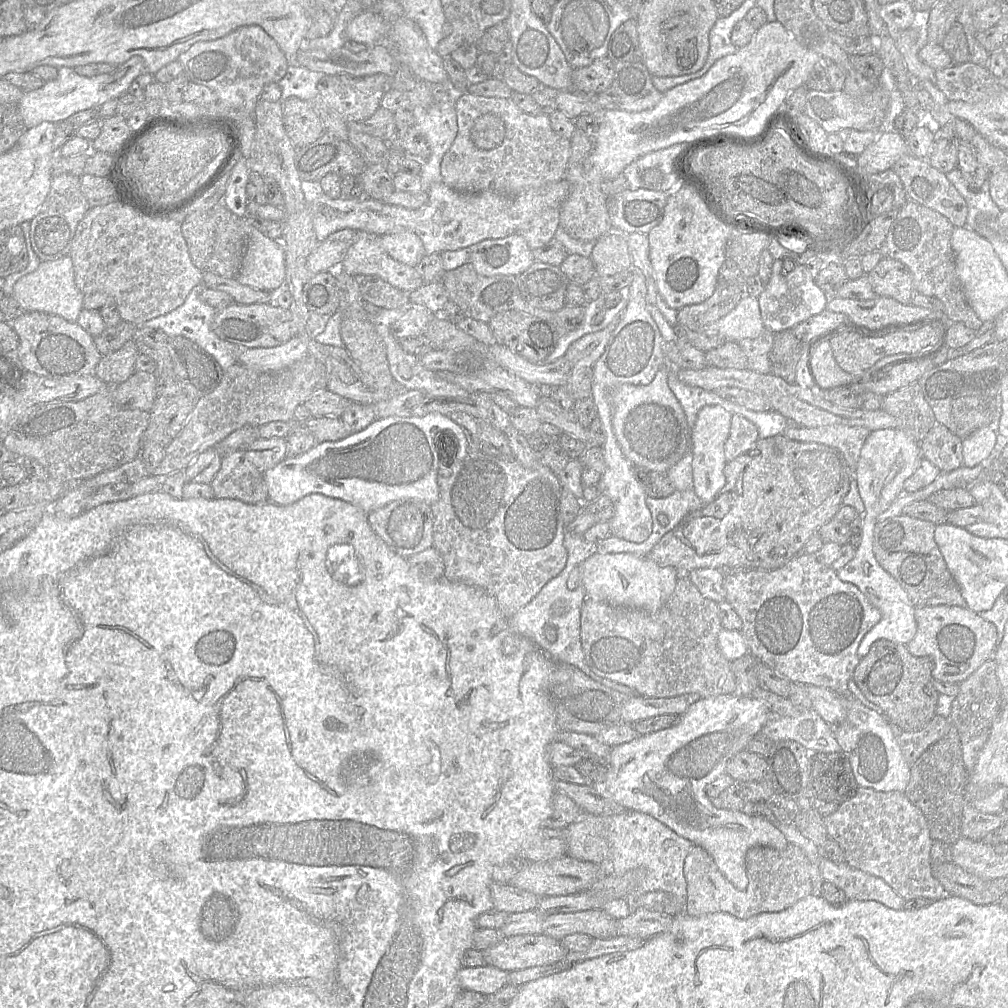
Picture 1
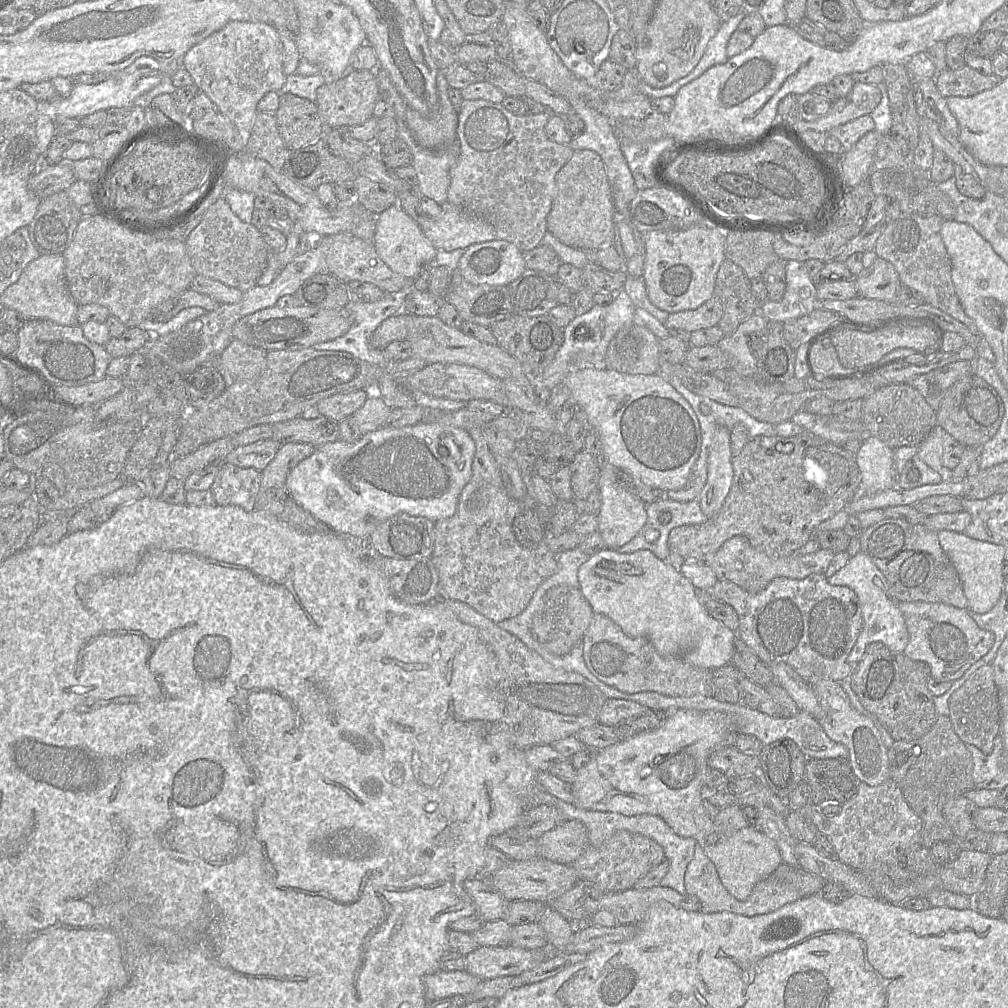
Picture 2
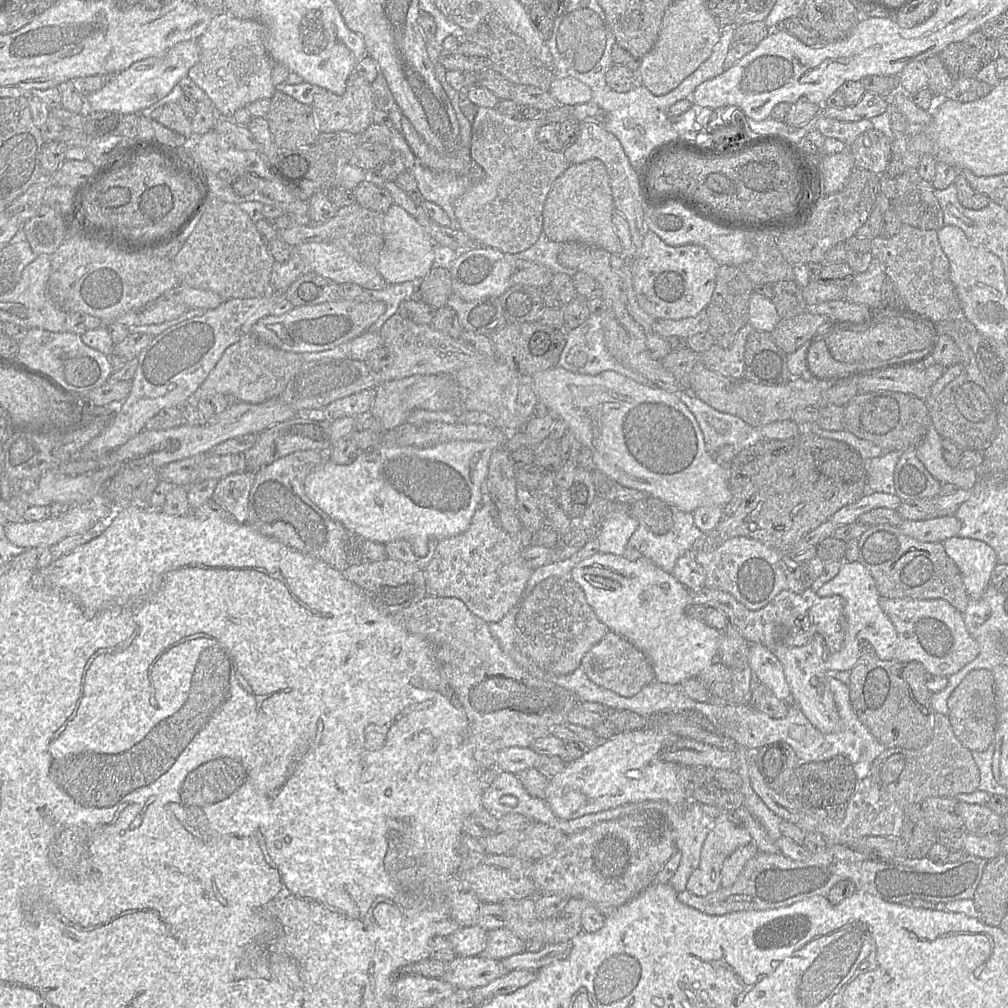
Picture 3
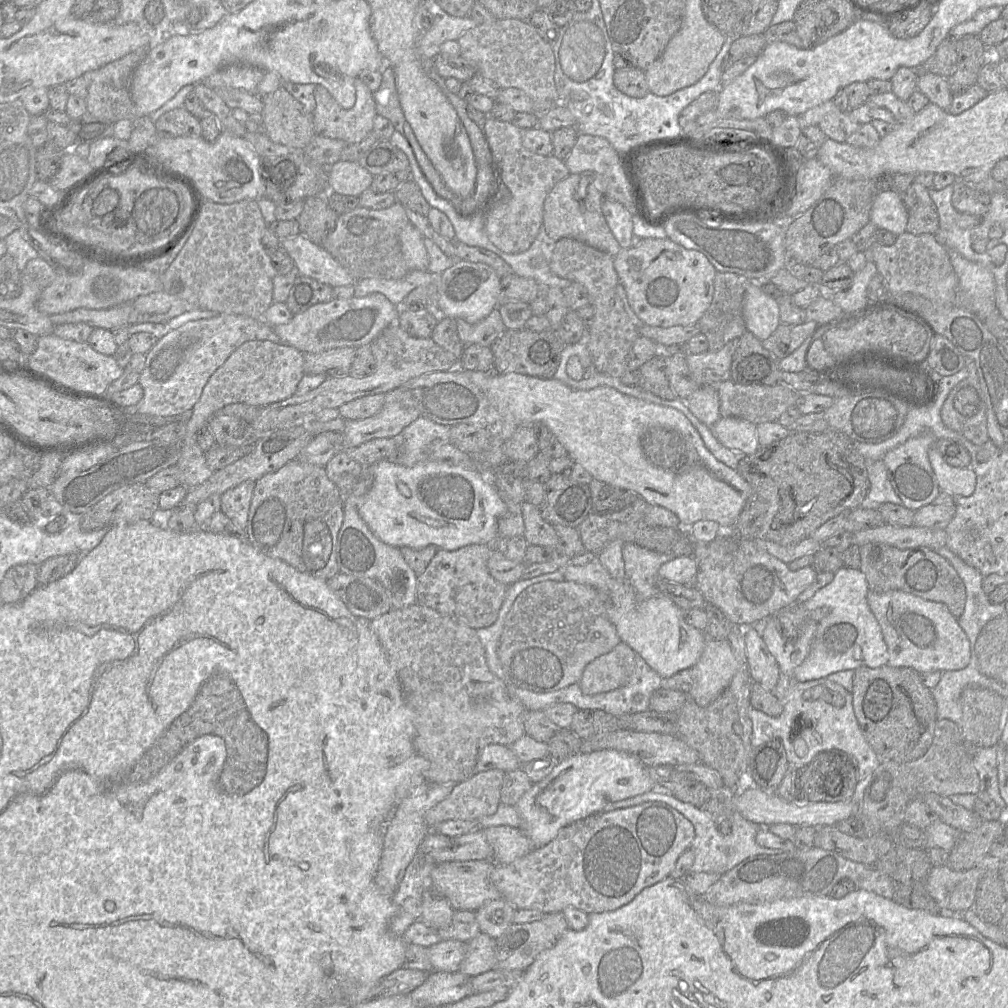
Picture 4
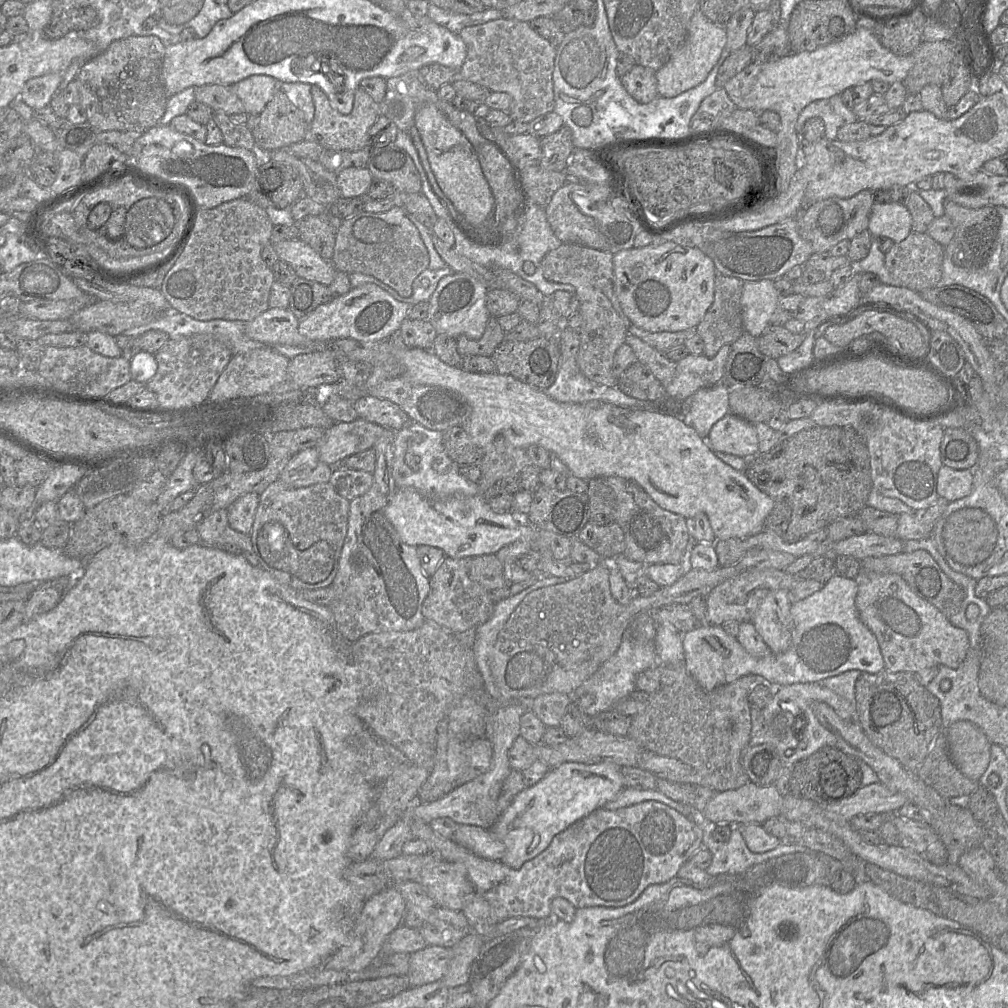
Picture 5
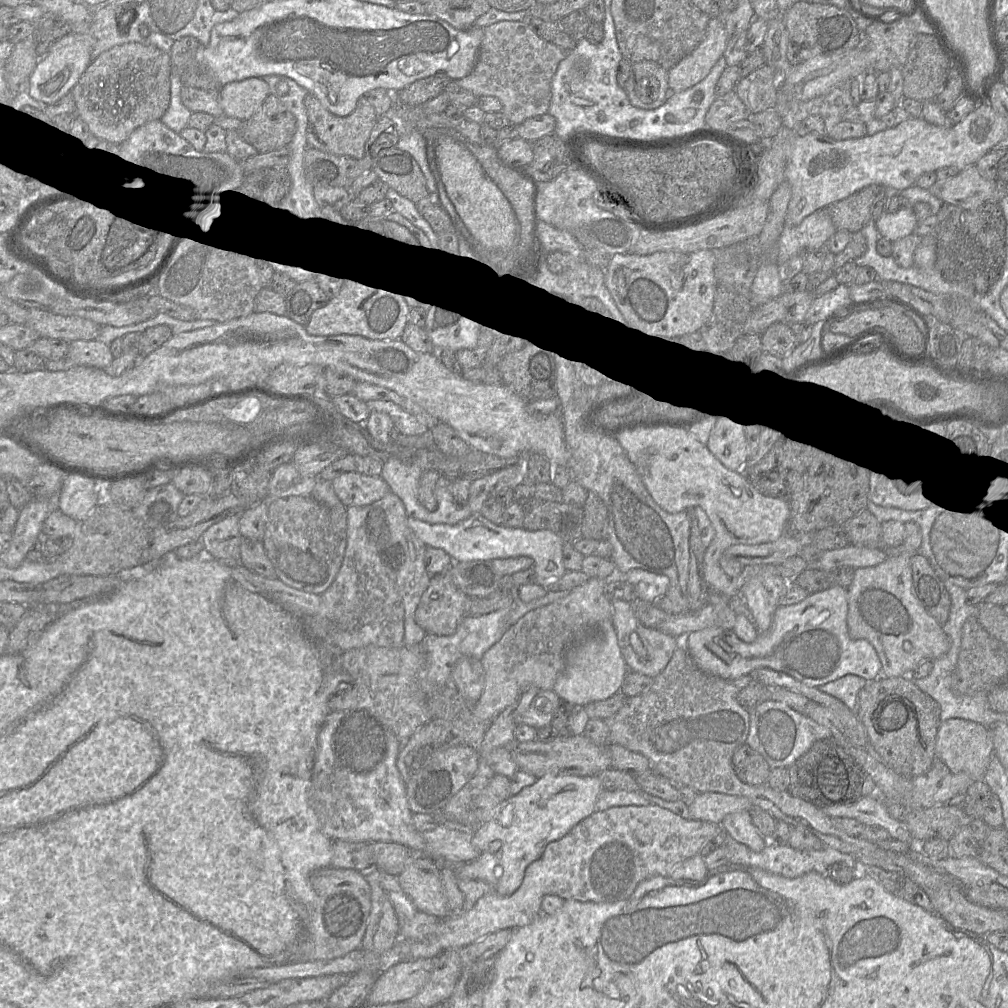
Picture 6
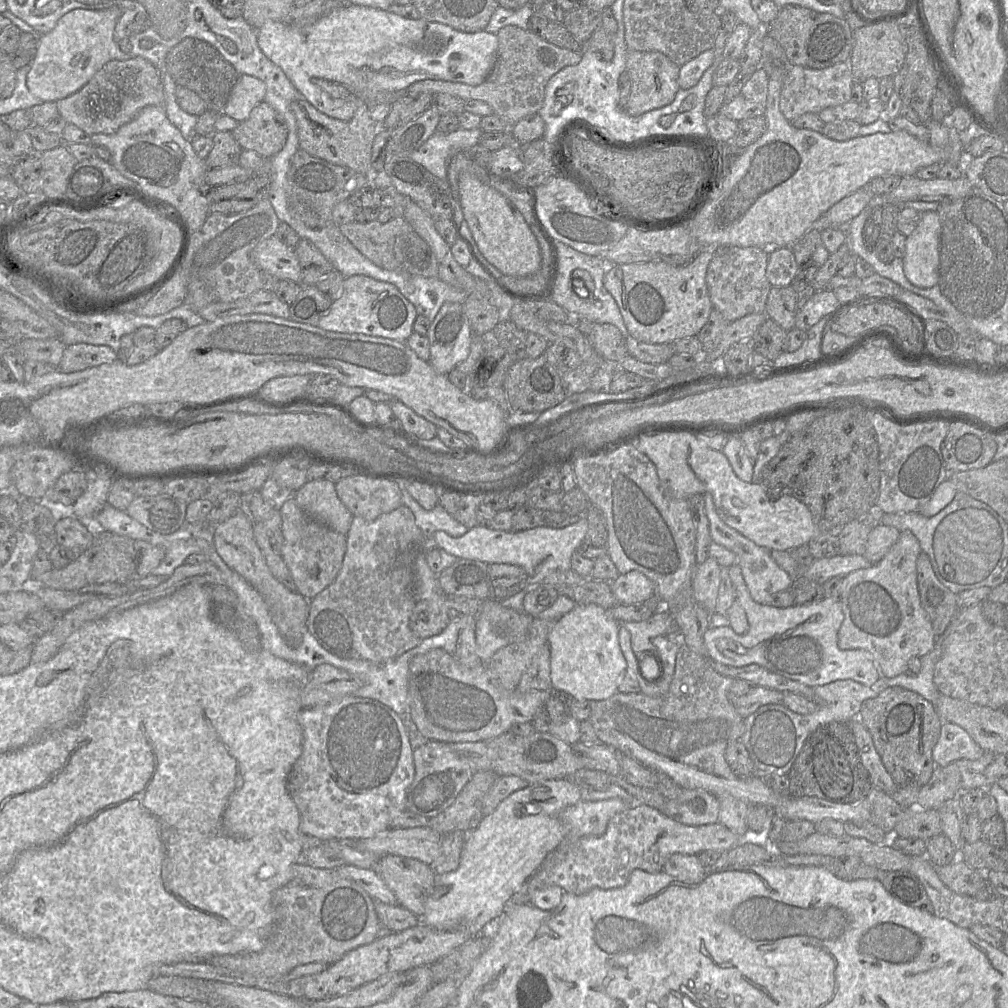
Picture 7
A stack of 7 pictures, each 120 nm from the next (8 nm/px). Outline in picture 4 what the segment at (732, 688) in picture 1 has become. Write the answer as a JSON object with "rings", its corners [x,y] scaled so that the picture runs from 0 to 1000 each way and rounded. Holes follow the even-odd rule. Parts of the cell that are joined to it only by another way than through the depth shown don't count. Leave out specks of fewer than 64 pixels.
{"rings":[[[615,637],[605,647],[586,656],[579,664],[575,682],[580,689],[604,687],[620,680],[630,665],[631,647]]]}

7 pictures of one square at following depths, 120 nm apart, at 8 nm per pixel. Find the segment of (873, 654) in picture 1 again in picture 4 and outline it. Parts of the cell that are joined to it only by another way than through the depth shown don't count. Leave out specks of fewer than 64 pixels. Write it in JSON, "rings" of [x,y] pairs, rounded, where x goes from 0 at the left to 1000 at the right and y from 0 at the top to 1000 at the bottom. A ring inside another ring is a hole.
{"rings":[[[881,659],[870,663],[853,661],[847,665],[845,698],[852,721],[865,743],[874,753],[902,756],[916,750],[923,741],[930,715],[929,696],[924,684],[913,675],[913,668],[903,662],[885,662]]]}

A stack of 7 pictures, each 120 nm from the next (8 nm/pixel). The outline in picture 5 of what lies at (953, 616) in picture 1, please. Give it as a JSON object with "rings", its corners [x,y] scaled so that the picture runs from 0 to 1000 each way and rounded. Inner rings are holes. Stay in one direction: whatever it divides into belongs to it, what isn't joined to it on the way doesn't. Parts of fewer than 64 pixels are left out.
{"rings":[[[854,561],[848,599],[854,616],[869,631],[878,664],[882,667],[910,668],[915,664],[934,660],[947,664],[956,656],[962,641],[960,628],[944,620],[931,603],[908,589],[893,570],[856,568]]]}

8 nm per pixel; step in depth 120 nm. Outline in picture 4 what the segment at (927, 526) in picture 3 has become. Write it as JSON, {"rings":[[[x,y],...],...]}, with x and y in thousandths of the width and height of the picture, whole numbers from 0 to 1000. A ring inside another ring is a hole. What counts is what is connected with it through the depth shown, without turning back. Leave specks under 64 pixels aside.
{"rings":[[[880,519],[849,528],[845,532],[845,540],[852,543],[861,538],[873,538],[891,545],[913,542],[932,545],[938,542],[938,536],[938,525],[924,525],[908,521],[890,523]]]}

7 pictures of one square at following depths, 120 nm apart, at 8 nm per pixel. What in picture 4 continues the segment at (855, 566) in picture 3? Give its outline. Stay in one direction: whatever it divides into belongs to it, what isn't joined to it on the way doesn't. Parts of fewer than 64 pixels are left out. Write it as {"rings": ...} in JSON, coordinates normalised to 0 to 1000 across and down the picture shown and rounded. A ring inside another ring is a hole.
{"rings":[[[835,562],[822,579],[796,598],[802,605],[821,602],[823,607],[811,619],[802,651],[786,668],[788,676],[800,677],[835,665],[848,665],[853,661],[870,663],[881,658],[882,648],[874,622],[860,597],[862,586],[853,564]]]}

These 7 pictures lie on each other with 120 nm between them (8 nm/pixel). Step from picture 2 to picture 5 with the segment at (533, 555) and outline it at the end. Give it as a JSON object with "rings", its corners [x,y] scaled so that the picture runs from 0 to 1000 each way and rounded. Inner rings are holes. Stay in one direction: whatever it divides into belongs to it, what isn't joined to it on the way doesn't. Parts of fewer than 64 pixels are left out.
{"rings":[[[442,552],[437,559],[426,573],[426,586],[419,599],[422,615],[431,617],[448,628],[455,628],[472,623],[487,612],[491,600],[487,586],[466,573],[467,555],[451,555]]]}

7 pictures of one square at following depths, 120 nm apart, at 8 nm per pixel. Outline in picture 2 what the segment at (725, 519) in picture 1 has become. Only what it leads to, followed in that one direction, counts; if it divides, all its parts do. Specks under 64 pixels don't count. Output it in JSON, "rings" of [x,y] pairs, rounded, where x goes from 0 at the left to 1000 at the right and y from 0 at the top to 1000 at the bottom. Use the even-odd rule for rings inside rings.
{"rings":[[[802,428],[785,434],[745,434],[736,447],[726,454],[726,463],[726,481],[714,507],[696,520],[679,521],[666,526],[663,534],[664,558],[699,558],[719,537],[731,531],[739,532],[746,542],[765,554],[785,552],[808,533],[809,524],[814,518],[840,503],[854,481],[849,450]]]}

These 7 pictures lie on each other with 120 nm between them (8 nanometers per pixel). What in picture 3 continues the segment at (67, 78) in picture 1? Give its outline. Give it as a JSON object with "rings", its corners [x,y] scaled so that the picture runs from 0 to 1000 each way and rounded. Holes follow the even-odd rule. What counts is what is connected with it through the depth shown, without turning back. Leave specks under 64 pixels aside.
{"rings":[[[195,40],[177,42],[163,54],[132,63],[127,68],[106,78],[100,88],[84,95],[84,109],[111,110],[122,114],[139,113],[143,108],[167,94],[188,68],[197,60]]]}

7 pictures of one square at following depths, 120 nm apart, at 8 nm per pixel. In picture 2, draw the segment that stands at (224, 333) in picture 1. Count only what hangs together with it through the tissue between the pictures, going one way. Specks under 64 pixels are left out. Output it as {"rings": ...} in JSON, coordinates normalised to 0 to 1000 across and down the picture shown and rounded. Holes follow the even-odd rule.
{"rings":[[[270,304],[239,315],[232,322],[230,331],[232,336],[264,348],[294,348],[338,334],[345,329],[348,322],[348,314],[342,305],[324,308],[304,304]]]}

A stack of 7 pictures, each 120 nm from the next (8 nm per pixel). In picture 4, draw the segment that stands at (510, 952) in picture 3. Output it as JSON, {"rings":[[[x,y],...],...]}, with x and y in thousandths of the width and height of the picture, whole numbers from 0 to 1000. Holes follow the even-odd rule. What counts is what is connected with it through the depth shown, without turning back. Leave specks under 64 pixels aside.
{"rings":[[[476,925],[462,937],[461,949],[454,963],[469,970],[490,960],[492,954],[490,931]]]}

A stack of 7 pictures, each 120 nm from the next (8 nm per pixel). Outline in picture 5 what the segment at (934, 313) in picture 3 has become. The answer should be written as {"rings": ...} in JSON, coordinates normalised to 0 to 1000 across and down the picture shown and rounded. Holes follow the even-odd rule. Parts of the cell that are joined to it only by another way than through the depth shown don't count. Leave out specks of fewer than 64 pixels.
{"rings":[[[904,230],[897,238],[887,243],[878,251],[878,264],[891,284],[899,285],[909,290],[916,290],[931,284],[935,275],[935,261],[938,246],[923,235],[919,230]]]}

